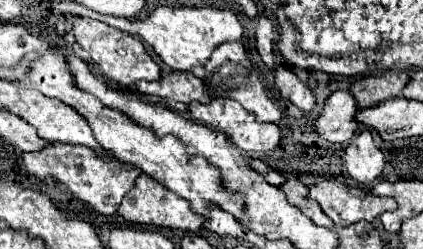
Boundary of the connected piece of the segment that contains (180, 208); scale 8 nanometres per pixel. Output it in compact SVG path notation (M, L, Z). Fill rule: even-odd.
M142 174L138 178L138 184L134 190L130 190L126 194L126 198L122 200L118 214L128 220L128 222L136 222L136 224L152 224L158 228L176 228L176 230L188 230L188 232L196 232L202 228L202 216L190 212L190 204L186 204L186 200L174 196L174 192L170 192L168 188L162 188L162 184L158 184L156 180L150 180L150 176Z

